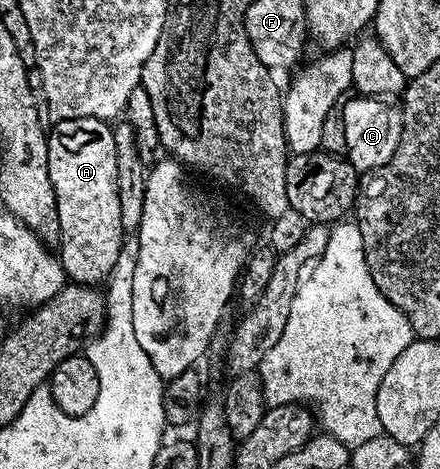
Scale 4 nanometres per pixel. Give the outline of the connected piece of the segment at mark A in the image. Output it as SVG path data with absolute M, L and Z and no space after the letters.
M95 117L59 119L52 126L53 131L51 127L48 132L47 161L59 209L61 267L74 283L101 285L101 282L116 269L117 262L121 259L121 246L127 242L123 221L119 221L119 181L113 127L106 120Z

